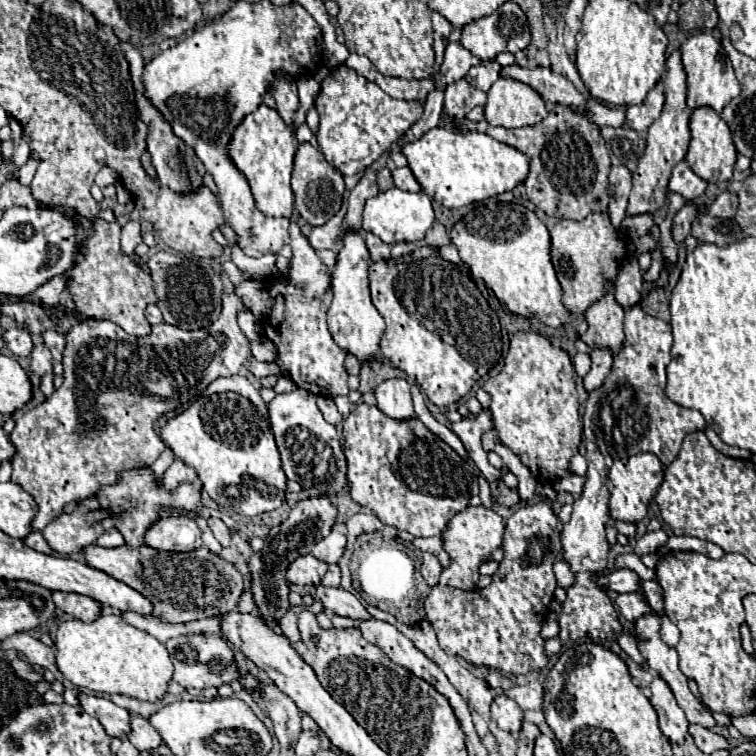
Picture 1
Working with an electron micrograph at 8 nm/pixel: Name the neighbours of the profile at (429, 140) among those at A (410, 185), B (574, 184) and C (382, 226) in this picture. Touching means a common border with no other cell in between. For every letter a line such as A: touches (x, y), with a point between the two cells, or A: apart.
A: touches (415, 177)
B: touches (493, 139)
C: touches (428, 195)

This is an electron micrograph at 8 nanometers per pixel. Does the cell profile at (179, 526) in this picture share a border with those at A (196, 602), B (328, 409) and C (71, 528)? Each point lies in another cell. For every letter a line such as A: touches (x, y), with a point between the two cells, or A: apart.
A: touches (171, 551)
B: apart
C: touches (153, 524)

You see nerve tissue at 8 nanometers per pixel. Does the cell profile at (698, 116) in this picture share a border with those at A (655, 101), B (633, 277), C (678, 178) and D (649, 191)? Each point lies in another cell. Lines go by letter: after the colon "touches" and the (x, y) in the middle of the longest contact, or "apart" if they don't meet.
A: apart
B: apart
C: touches (693, 171)
D: touches (690, 134)

